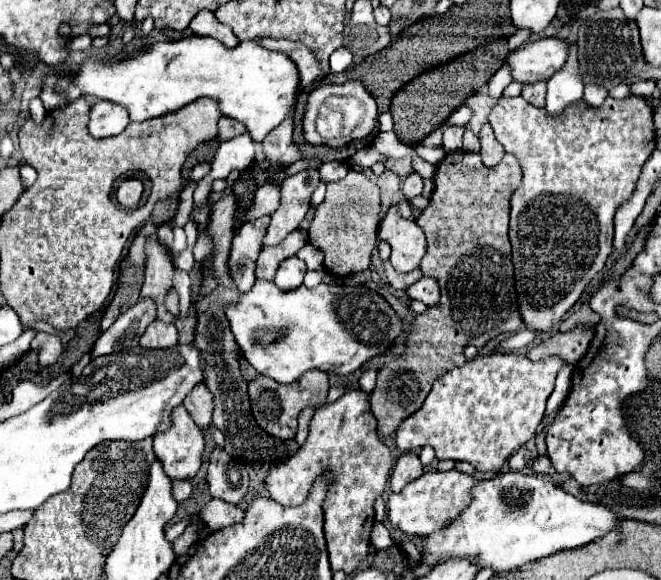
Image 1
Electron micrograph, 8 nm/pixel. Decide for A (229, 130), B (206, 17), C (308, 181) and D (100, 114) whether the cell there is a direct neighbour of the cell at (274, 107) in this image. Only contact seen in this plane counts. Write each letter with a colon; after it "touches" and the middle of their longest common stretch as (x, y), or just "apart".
A: touches (239, 121)
B: touches (217, 40)
C: apart
D: touches (118, 104)

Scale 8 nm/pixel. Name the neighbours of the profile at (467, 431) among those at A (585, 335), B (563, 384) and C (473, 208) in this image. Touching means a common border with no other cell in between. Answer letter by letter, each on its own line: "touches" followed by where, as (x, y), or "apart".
A: touches (544, 358)
B: touches (552, 390)
C: touches (426, 396)

